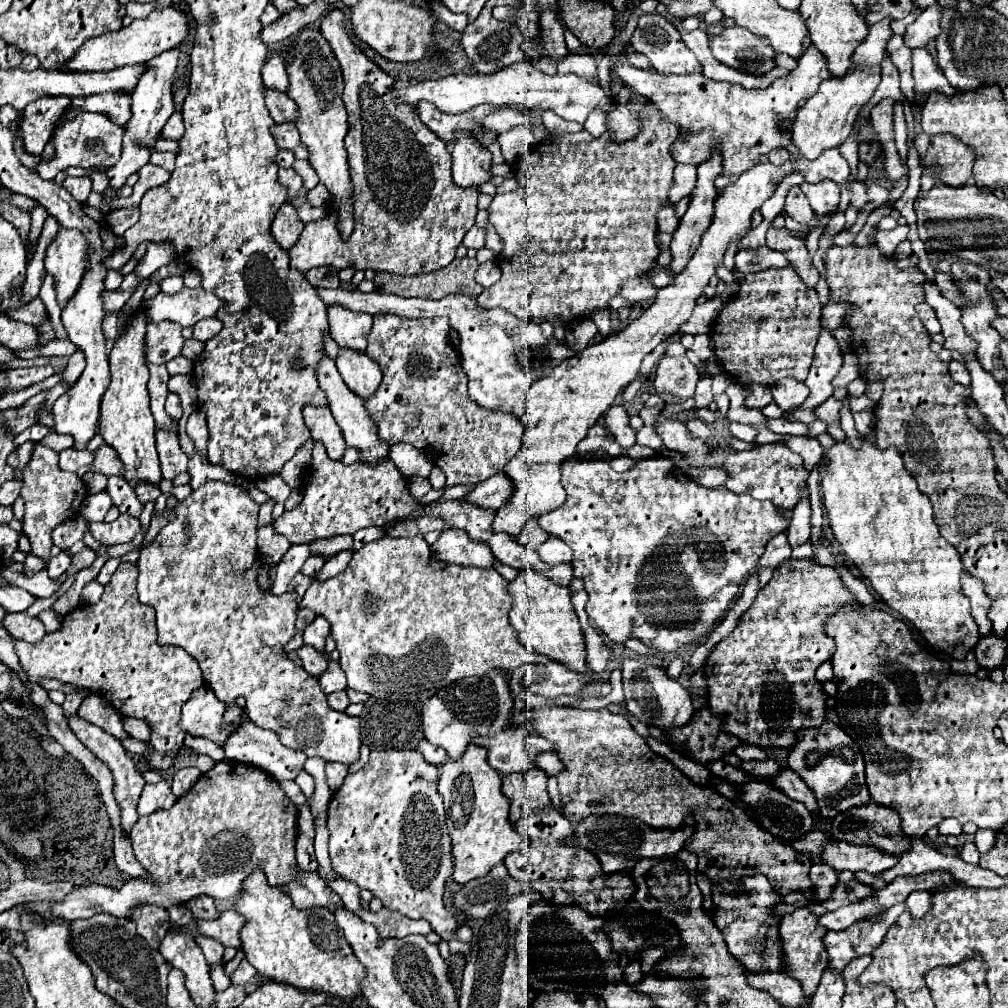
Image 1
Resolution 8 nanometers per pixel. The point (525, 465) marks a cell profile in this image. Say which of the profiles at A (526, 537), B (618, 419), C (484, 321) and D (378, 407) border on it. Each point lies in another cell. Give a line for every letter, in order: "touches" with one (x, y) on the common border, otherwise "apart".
A: touches (523, 525)
B: touches (606, 410)
C: touches (540, 378)
D: touches (520, 444)

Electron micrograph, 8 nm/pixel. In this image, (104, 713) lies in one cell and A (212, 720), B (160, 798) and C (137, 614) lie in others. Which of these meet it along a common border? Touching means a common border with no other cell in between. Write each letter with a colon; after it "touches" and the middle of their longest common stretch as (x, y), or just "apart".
A: apart
B: apart
C: touches (107, 700)

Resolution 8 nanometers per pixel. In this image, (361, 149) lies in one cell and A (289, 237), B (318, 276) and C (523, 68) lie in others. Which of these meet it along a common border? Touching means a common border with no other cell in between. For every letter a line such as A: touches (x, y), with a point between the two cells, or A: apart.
A: touches (298, 237)
B: touches (323, 265)
C: touches (401, 103)

